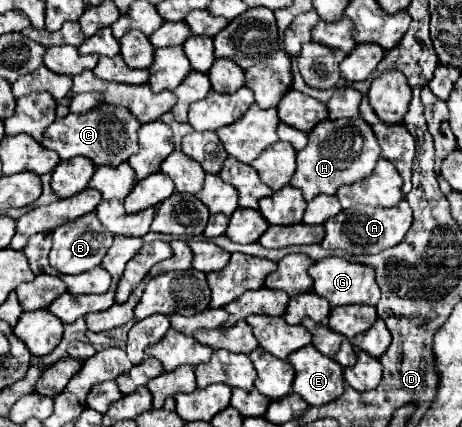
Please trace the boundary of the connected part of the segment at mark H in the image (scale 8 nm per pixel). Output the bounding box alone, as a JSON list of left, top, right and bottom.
[291,118,381,202]

